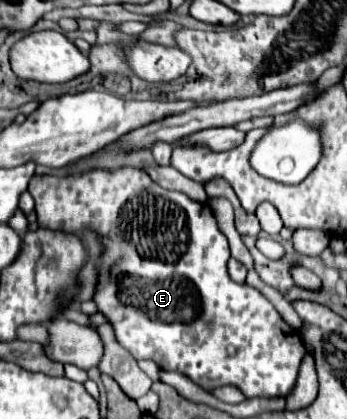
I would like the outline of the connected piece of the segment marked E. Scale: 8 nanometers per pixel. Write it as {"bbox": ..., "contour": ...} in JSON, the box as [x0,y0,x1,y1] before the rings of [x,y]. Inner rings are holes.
{"bbox":[29,167,307,399],"contour":[[[131,167],[111,171],[111,173],[97,169],[97,171],[89,171],[89,173],[75,175],[75,177],[63,177],[63,179],[57,179],[53,175],[33,177],[29,183],[29,193],[35,199],[35,213],[37,213],[39,227],[55,229],[55,231],[63,229],[63,231],[75,231],[75,233],[83,231],[85,227],[91,227],[91,229],[99,231],[99,235],[103,237],[105,255],[99,265],[99,285],[97,285],[95,303],[97,303],[99,311],[111,321],[119,343],[123,343],[123,347],[127,347],[127,351],[135,359],[153,359],[161,369],[183,373],[189,379],[193,379],[197,385],[201,385],[203,389],[235,385],[249,399],[251,397],[287,397],[295,389],[299,367],[307,353],[305,345],[303,345],[299,333],[283,321],[283,317],[277,313],[277,309],[257,289],[253,289],[249,285],[239,285],[229,277],[229,273],[227,273],[227,261],[231,257],[229,243],[227,243],[227,237],[219,231],[215,215],[207,203],[197,203],[179,191],[167,191],[167,189],[159,187],[155,181],[151,181],[151,177],[145,171],[131,169]]]}

